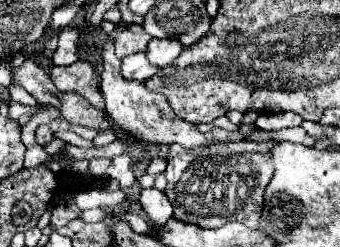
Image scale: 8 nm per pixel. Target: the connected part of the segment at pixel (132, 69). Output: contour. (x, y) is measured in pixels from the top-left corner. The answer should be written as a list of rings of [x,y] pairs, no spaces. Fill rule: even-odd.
[[[144,51],[126,55],[126,57],[122,59],[122,73],[124,73],[124,77],[136,79],[136,81],[140,81],[140,83],[146,81],[146,79],[150,79],[150,77],[154,77],[158,71],[160,71],[160,67],[152,65],[152,63],[148,61],[148,57],[146,57]]]

